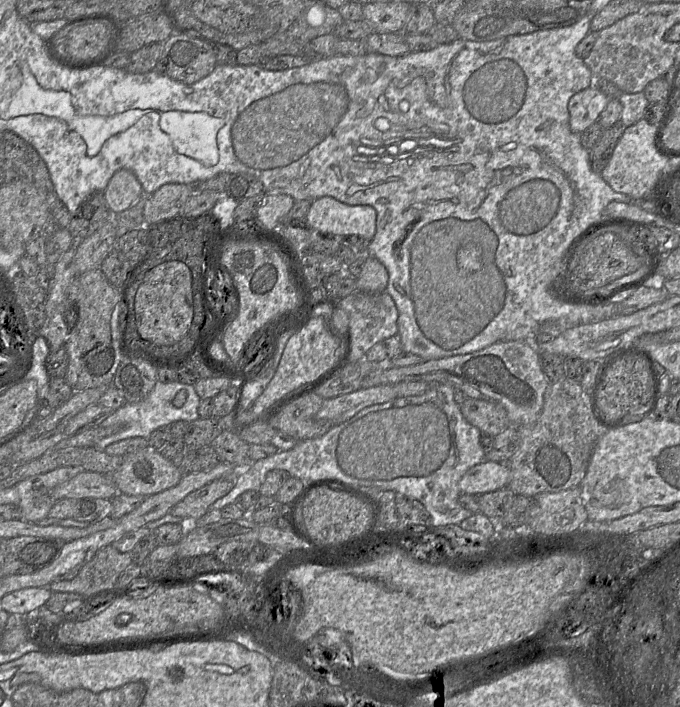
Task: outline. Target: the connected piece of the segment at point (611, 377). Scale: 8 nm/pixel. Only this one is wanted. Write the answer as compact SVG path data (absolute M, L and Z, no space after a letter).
M633 351L618 358L608 367L592 394L597 417L601 422L616 425L640 421L654 401L655 380L653 361L648 354Z

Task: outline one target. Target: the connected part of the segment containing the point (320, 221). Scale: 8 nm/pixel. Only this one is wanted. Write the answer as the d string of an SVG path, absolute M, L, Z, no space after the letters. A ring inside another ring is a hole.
M323 196L312 200L305 223L324 235L348 237L357 234L370 241L376 232L376 211L369 205L349 205Z

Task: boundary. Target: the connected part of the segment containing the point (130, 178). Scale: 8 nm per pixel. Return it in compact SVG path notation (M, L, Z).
M121 168L111 176L103 192L109 209L121 212L141 197L143 188L131 170Z

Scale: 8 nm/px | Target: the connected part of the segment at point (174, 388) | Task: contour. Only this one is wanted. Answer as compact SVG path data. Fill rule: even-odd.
M157 380L151 392L137 403L126 402L123 406L111 412L105 419L92 426L120 426L120 430L100 439L94 446L104 450L108 445L130 437L148 438L157 428L173 421L184 420L192 422L199 418L198 406L201 398L193 385L179 381L162 382Z

